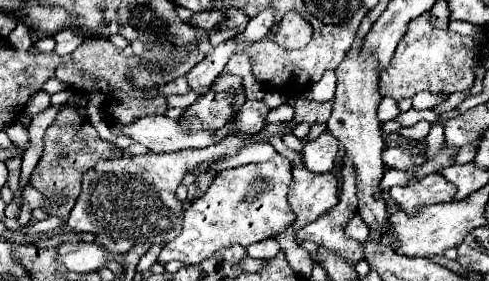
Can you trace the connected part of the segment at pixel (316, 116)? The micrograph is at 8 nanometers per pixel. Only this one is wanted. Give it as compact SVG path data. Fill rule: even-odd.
M296 101L296 117L290 121L292 125L298 123L326 123L330 117L330 101L314 103L314 101Z

